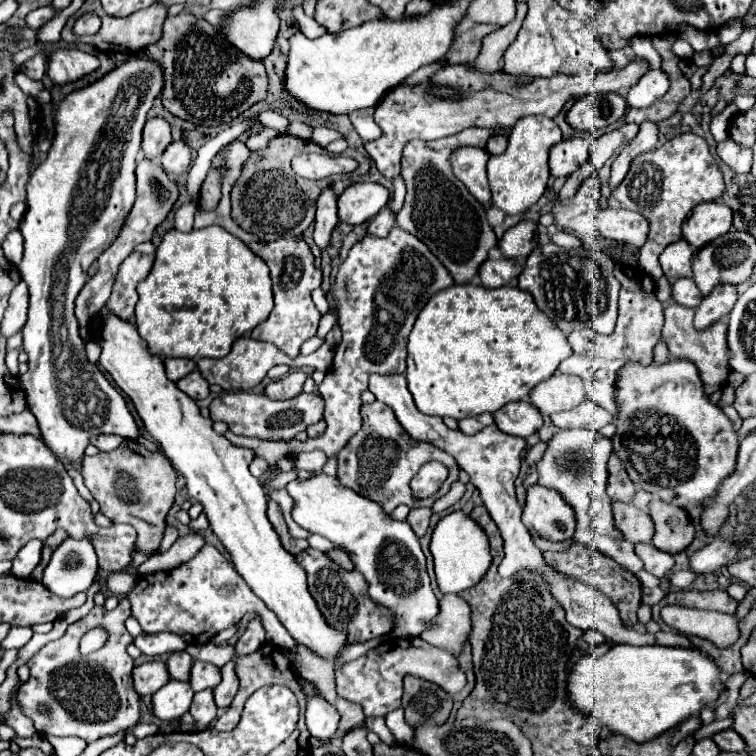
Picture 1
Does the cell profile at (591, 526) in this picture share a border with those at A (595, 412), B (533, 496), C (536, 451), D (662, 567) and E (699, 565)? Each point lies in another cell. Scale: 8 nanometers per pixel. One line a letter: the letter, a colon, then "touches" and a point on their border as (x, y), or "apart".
A: touches (579, 428)
B: touches (567, 503)
C: touches (543, 454)
D: touches (638, 557)
E: apart

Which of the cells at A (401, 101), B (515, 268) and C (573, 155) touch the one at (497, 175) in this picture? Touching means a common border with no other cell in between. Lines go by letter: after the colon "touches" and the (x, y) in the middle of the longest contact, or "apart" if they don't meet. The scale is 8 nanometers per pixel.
A: touches (528, 116)
B: apart
C: touches (549, 154)

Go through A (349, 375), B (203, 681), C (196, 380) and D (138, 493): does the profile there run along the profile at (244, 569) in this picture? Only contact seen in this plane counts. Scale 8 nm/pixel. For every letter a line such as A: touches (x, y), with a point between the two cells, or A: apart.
A: touches (240, 445)
B: apart
C: touches (185, 393)
D: touches (167, 458)

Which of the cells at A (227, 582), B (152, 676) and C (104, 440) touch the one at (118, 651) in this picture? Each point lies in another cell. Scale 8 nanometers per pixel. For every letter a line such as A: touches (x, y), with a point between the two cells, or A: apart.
A: touches (129, 603)
B: touches (132, 683)
C: apart

